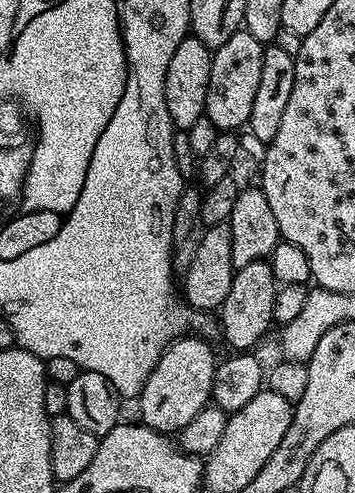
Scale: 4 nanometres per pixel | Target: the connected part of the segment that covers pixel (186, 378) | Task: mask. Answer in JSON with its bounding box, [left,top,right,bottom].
[139,336,219,435]

